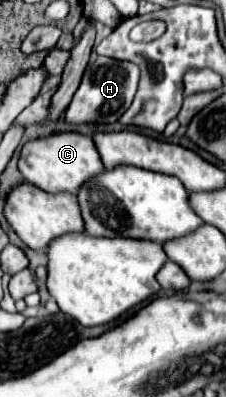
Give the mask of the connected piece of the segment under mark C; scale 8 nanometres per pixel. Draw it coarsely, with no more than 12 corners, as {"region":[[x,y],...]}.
{"region":[[93,137],[25,143],[19,171],[47,193],[79,193],[105,173]]}

